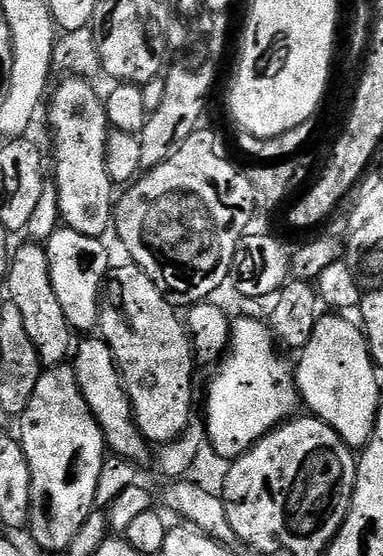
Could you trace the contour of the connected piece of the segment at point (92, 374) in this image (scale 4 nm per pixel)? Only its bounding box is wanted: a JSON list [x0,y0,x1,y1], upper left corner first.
[74,335,150,463]

